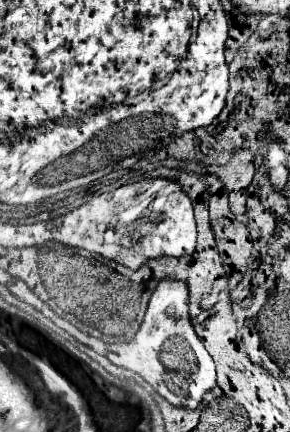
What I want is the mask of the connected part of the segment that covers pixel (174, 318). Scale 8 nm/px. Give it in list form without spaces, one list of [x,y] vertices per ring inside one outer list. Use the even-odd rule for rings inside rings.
[[[161,280],[149,300],[145,320],[131,342],[107,344],[89,336],[89,348],[103,354],[113,364],[139,374],[173,406],[195,410],[203,396],[215,386],[215,364],[191,326],[187,304],[187,286],[183,282]]]

